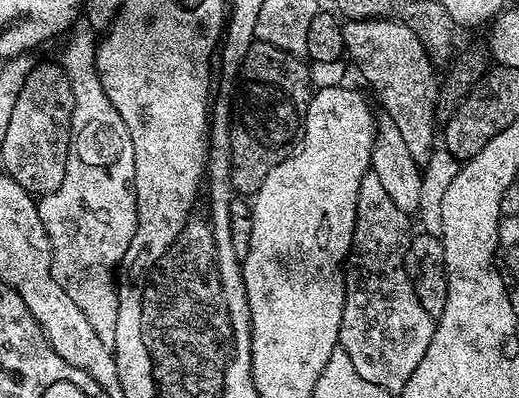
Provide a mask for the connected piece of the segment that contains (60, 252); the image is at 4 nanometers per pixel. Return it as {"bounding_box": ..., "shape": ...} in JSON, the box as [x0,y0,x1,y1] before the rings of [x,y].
{"bounding_box":[37,28,139,347],"shape":[[[90,28],[82,29],[68,40],[67,47],[63,50],[63,59],[61,59],[63,69],[73,79],[75,111],[72,112],[71,116],[85,116],[87,118],[91,112],[97,110],[99,121],[107,120],[108,132],[102,133],[102,138],[106,138],[106,141],[104,144],[99,145],[99,148],[115,148],[115,156],[111,158],[111,162],[119,162],[117,168],[121,168],[121,178],[115,176],[115,180],[123,180],[123,184],[115,182],[111,186],[111,200],[82,200],[81,197],[70,195],[67,187],[68,181],[63,178],[60,186],[53,193],[42,195],[38,199],[37,205],[41,224],[45,228],[48,244],[51,246],[52,276],[57,280],[57,284],[61,284],[61,288],[65,288],[65,292],[69,294],[73,304],[77,304],[77,308],[81,308],[81,312],[85,314],[89,324],[93,324],[93,332],[97,332],[101,344],[114,347],[117,340],[117,308],[119,307],[117,267],[122,262],[125,252],[139,227],[137,200],[135,199],[135,157],[133,156],[133,140],[127,134],[127,129],[117,112],[117,108],[113,108],[109,96],[105,96],[97,77],[97,64],[95,63],[96,31]]]}

